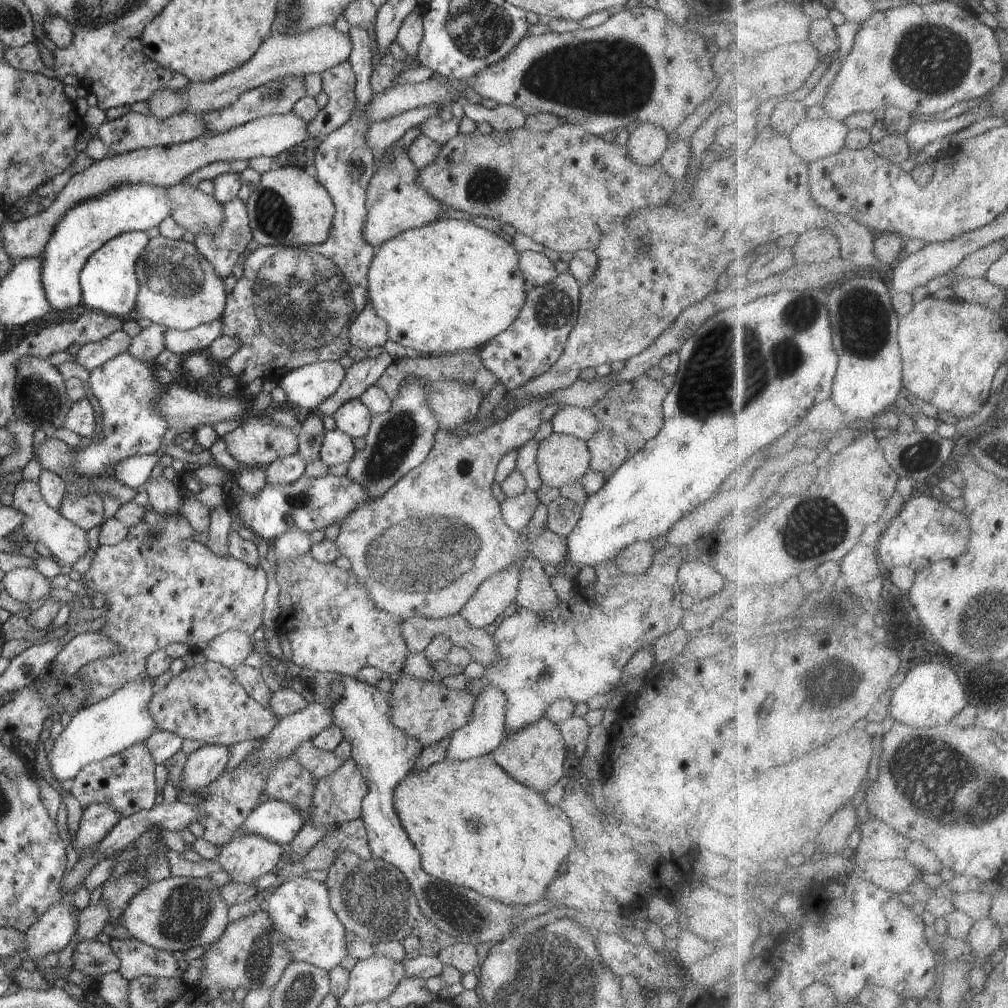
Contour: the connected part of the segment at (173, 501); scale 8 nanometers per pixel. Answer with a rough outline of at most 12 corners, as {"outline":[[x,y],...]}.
{"outline":[[163,475],[149,476],[148,506],[180,516],[183,499]]}

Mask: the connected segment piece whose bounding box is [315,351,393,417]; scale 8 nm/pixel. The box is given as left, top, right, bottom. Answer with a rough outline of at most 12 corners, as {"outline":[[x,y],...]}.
{"outline":[[388,352],[356,362],[346,380],[315,410],[333,416],[359,398],[393,363]]}

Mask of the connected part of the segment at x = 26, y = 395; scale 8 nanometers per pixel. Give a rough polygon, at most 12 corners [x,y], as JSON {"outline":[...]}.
{"outline":[[26,357],[17,366],[14,418],[60,429],[70,410],[59,370]]}

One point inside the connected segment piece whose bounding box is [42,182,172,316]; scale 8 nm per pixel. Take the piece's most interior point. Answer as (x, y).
(88, 226)

